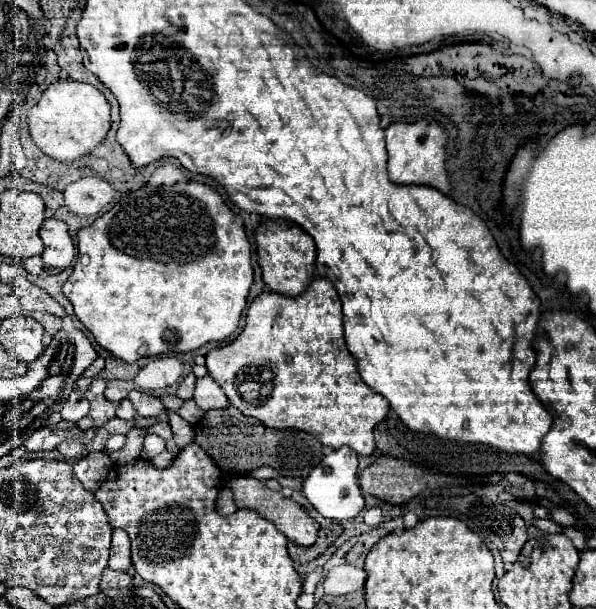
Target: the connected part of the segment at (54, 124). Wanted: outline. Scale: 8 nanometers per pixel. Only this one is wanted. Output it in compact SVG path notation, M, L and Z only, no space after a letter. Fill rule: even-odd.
M60 79L46 87L38 103L28 111L32 141L52 159L70 163L90 153L110 129L110 103L96 87L72 79Z

